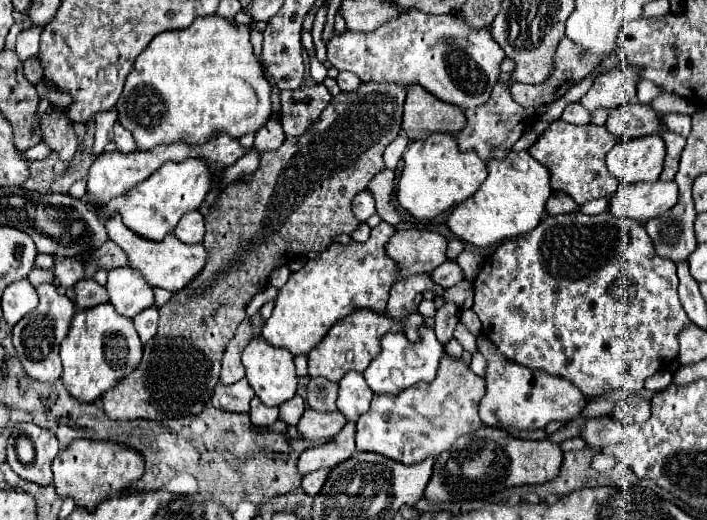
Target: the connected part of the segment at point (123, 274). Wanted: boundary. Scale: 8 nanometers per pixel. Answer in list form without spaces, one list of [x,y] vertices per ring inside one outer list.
[[[131,266],[115,268],[109,272],[107,292],[109,302],[115,306],[115,310],[131,318],[155,304],[153,286],[149,286],[145,278],[141,278],[141,274],[137,274],[137,270]]]

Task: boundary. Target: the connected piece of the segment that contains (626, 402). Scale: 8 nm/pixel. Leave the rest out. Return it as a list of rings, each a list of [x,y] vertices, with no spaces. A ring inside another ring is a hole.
[[[629,394],[621,398],[615,406],[615,416],[623,420],[623,424],[645,422],[651,414],[651,400],[643,394]]]

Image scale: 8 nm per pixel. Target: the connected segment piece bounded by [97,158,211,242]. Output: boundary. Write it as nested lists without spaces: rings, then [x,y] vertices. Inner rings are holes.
[[[193,158],[179,164],[165,162],[155,174],[151,174],[139,186],[133,186],[125,194],[111,198],[105,204],[99,204],[97,212],[101,218],[111,218],[113,212],[117,212],[129,230],[137,232],[145,240],[161,242],[165,234],[173,232],[175,224],[185,212],[197,210],[201,206],[201,202],[209,192],[209,186],[211,186],[211,176],[205,162],[199,162]]]

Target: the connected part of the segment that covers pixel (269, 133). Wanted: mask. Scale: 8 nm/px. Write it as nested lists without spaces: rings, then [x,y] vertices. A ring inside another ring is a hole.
[[[269,118],[269,122],[255,136],[255,150],[277,150],[285,140],[285,132],[279,120]]]

